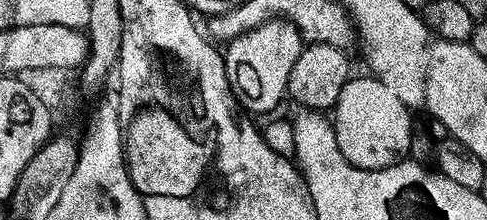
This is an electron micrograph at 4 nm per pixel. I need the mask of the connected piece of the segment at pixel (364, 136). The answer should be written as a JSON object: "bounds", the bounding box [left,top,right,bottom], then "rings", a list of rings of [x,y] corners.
{"bounds":[334,77,414,169],"rings":[[[375,77],[368,79],[349,78],[342,88],[334,106],[336,144],[340,156],[350,165],[362,169],[382,169],[405,158],[410,145],[414,124],[413,112],[382,81]]]}

